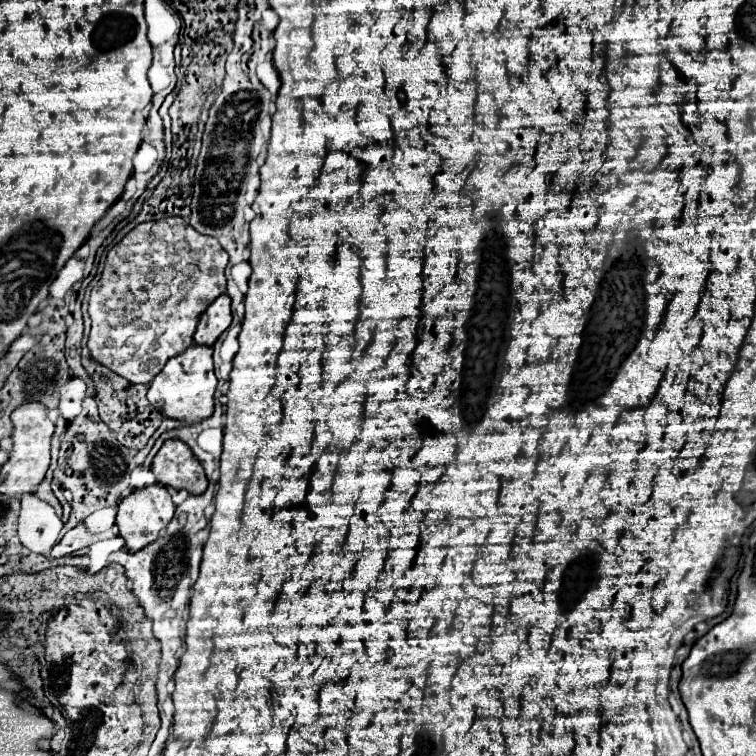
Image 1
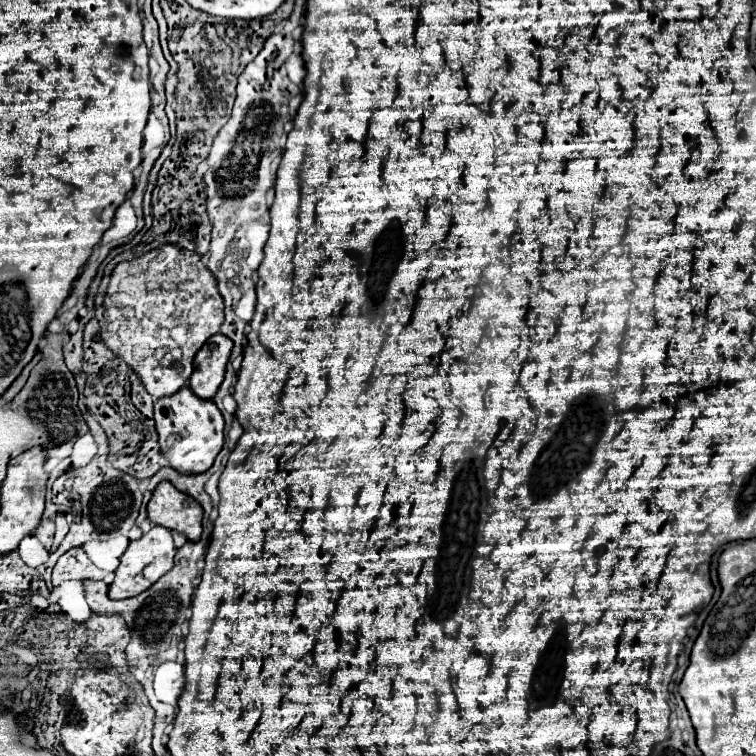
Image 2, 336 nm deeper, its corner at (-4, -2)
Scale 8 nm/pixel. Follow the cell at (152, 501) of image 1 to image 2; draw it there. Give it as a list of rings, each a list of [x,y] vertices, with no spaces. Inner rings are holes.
[[[152,527],[146,535],[142,535],[142,539],[132,541],[128,545],[126,553],[120,559],[120,567],[116,569],[116,579],[110,585],[108,597],[120,601],[120,599],[140,595],[142,591],[152,587],[162,575],[166,575],[172,569],[174,555],[176,555],[176,547],[174,547],[174,541],[172,541],[172,531],[166,531],[162,527]]]

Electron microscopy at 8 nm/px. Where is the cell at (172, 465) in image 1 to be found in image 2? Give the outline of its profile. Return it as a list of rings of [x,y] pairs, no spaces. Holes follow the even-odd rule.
[[[160,483],[148,503],[148,519],[152,525],[160,525],[186,535],[188,541],[200,541],[202,535],[202,507],[194,499],[186,499],[180,491],[174,491],[170,483]]]

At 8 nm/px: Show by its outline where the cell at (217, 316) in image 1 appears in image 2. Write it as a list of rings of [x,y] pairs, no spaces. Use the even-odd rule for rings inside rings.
[[[214,335],[210,337],[202,349],[194,357],[194,371],[190,375],[188,387],[192,389],[194,395],[200,399],[214,399],[226,371],[226,363],[232,351],[230,339],[224,335]]]

